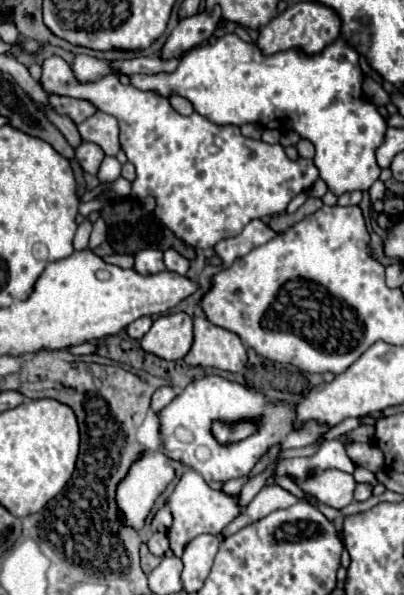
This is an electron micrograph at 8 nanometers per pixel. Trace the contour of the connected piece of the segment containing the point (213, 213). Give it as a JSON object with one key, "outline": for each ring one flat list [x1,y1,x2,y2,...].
{"outline":[[50,57,42,63,40,85,46,93,68,95,74,99,92,101,92,105,118,119,120,145,128,161,136,167,136,179,132,181,132,197,154,197,154,215,184,243,192,247,214,247,226,237,236,237,242,227,252,219,264,219,286,211,290,199,302,191,308,191,318,179,318,169,310,159,290,161,282,145,268,145,264,141,246,139,238,127,218,127,200,113,188,117,176,113,164,95,152,91,140,91,132,85,122,85,118,77,108,75,94,83,78,83,70,65,60,57]]}

